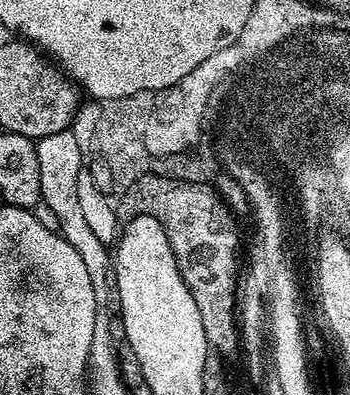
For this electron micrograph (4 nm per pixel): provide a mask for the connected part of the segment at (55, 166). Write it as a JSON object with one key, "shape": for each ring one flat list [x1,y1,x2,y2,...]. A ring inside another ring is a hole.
{"shape":[[70,130,60,131,59,133,51,133,51,137,43,137,36,140,37,152,39,153,39,185,41,186,41,203,44,206,49,206,51,214,57,218,56,226,59,233,64,236,69,244,73,245,80,256,83,257,83,263,87,266,87,273,90,274,92,289,95,294,95,327,109,327,111,330,109,335,113,332,118,332,119,318,121,316,122,298,119,297,119,285,117,283,117,274,113,266,113,259,111,253,109,255,108,246,99,241,95,236,86,218,83,217,82,206,79,205,78,190,76,189,76,181,78,180,79,171,83,167,82,152,79,145,75,142,75,137,72,136]]}

